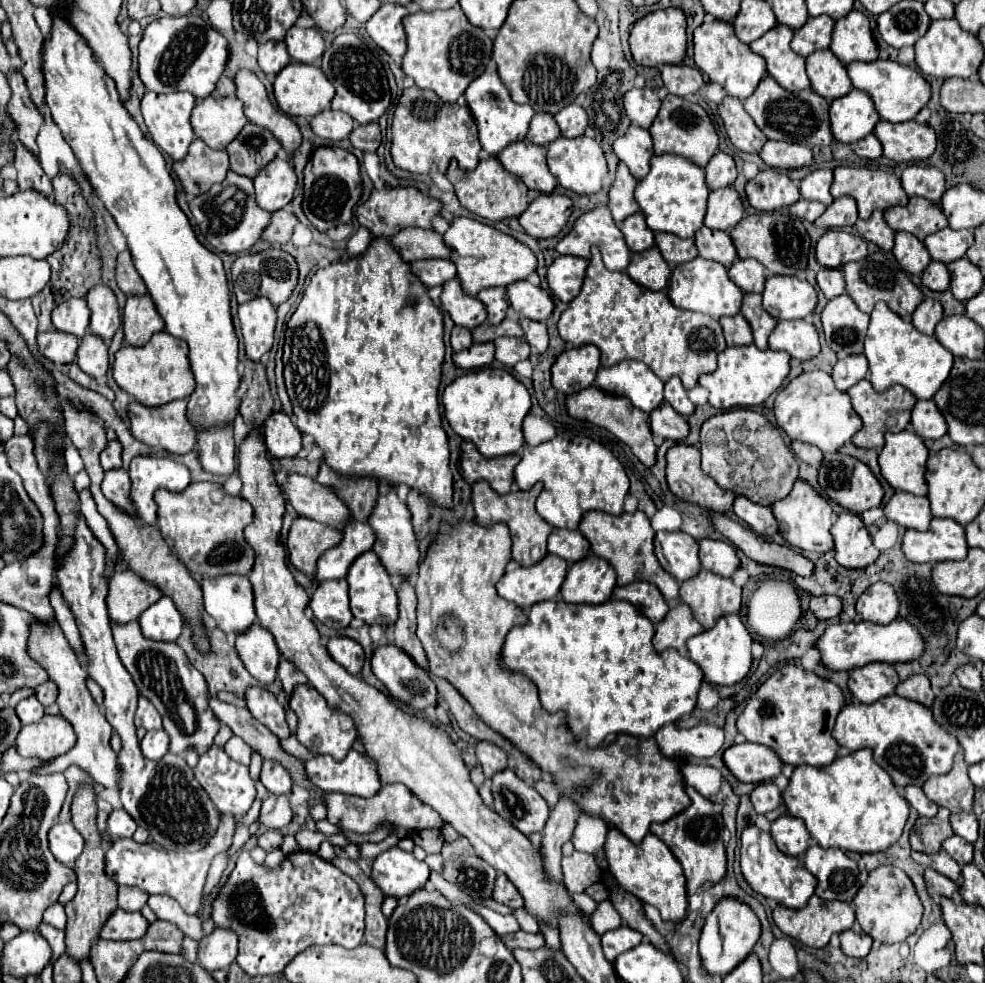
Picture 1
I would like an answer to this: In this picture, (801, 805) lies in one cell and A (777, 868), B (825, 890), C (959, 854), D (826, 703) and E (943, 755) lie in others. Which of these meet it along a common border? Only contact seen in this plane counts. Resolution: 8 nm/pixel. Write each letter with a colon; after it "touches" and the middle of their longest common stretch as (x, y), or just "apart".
A: apart
B: touches (830, 847)
C: apart
D: touches (815, 766)
E: touches (877, 763)

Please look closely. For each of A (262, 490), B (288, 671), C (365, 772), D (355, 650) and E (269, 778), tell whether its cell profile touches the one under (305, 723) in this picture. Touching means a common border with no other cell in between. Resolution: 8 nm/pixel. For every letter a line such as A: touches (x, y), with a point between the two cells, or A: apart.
A: touches (334, 708)
B: touches (293, 690)
C: touches (332, 756)
D: apart
E: apart

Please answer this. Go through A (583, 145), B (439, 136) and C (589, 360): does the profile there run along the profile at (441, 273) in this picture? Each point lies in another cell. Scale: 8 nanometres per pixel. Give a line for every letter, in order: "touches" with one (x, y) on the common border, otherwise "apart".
A: apart
B: apart
C: apart

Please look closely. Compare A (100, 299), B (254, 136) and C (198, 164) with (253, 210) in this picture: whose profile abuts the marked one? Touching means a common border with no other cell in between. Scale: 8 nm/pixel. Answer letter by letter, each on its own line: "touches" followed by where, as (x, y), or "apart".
A: apart
B: touches (240, 174)
C: touches (211, 187)

